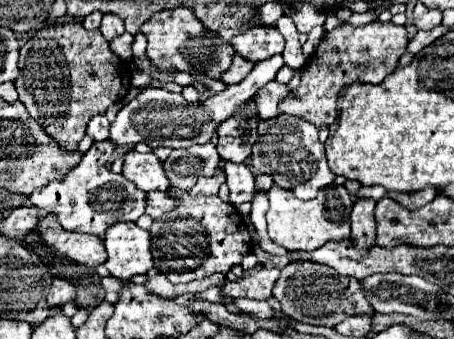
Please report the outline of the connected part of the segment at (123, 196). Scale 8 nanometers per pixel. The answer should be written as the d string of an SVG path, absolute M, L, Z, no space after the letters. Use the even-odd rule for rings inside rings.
M106 139L102 143L94 143L88 153L82 157L80 165L76 165L64 181L54 181L44 189L28 195L28 201L36 207L46 209L48 213L56 213L58 221L68 231L80 231L102 237L106 229L118 221L136 221L144 215L146 209L146 193L136 189L122 175L114 175L108 169L108 159L114 153L116 145ZM90 169L90 171L88 171Z

